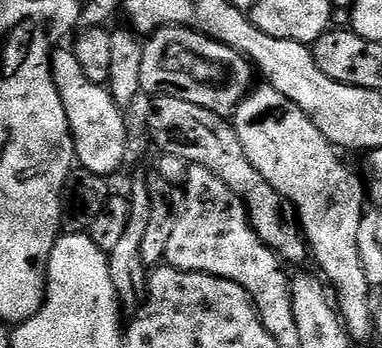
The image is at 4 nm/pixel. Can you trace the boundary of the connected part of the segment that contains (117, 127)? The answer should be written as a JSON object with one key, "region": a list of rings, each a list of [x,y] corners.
{"region":[[[55,48],[50,57],[52,79],[56,83],[56,91],[60,95],[60,103],[64,103],[64,115],[68,115],[68,127],[74,140],[74,156],[81,168],[92,171],[96,175],[109,178],[126,161],[128,155],[126,133],[126,117],[123,106],[112,99],[106,85],[97,85],[84,75],[80,63],[76,60],[73,48]]]}

